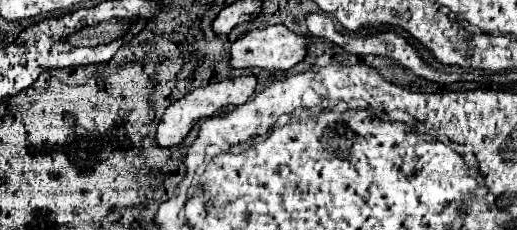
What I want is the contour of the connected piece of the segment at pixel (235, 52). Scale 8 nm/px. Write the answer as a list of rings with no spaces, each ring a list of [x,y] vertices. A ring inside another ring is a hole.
[[[273,25],[265,29],[255,29],[239,39],[233,41],[231,45],[231,59],[229,65],[233,69],[245,69],[245,67],[261,67],[261,69],[279,69],[287,71],[293,65],[297,65],[307,53],[307,39],[303,35],[297,35],[289,31],[285,25]]]

